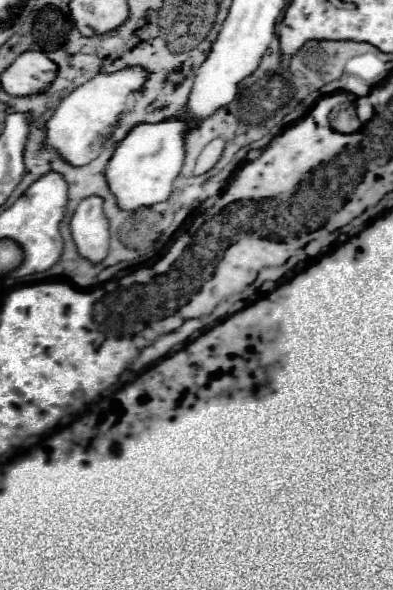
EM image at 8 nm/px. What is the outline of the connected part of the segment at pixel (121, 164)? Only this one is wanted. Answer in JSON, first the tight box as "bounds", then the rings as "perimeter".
{"bounds":[106,121,184,209],"perimeter":[[[184,121],[144,123],[134,127],[116,147],[116,153],[106,167],[106,179],[122,209],[136,209],[168,199],[172,183],[184,165],[184,131]]]}

